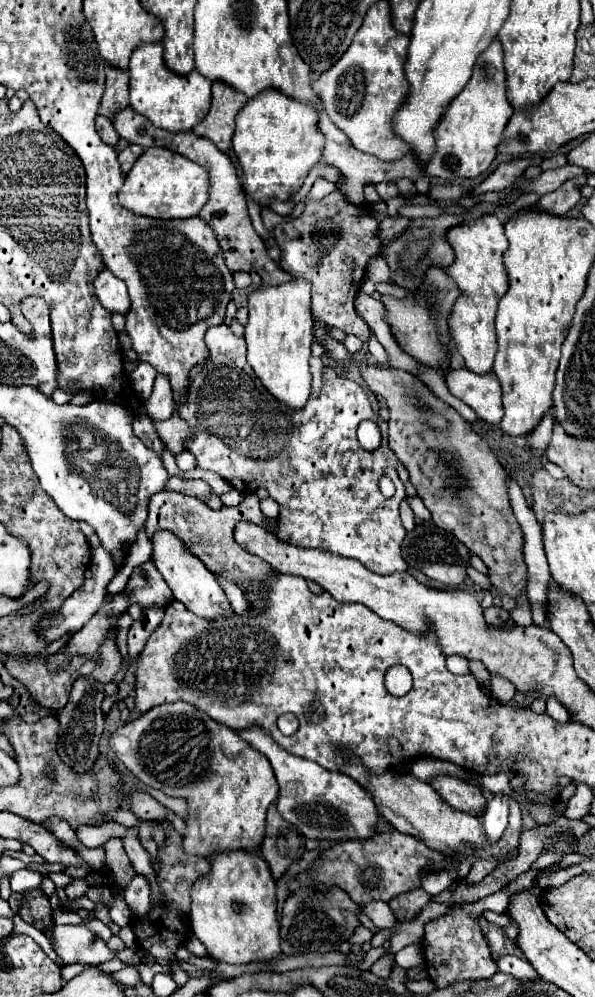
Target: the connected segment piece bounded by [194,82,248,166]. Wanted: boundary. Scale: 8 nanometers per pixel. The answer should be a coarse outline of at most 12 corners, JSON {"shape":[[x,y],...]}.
{"shape":[[212,84],[212,108],[194,132],[232,158],[234,118],[248,98]]}

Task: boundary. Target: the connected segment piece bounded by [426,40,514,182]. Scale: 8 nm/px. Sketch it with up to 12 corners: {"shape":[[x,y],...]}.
{"shape":[[502,44],[478,56],[436,126],[426,174],[476,178],[514,114]]}

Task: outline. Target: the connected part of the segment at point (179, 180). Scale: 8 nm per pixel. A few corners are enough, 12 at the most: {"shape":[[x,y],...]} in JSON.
{"shape":[[146,148],[118,192],[126,210],[192,218],[208,172],[168,148]]}

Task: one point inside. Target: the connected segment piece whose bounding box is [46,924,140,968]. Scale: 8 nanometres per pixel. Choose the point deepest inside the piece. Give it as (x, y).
(73, 943)

